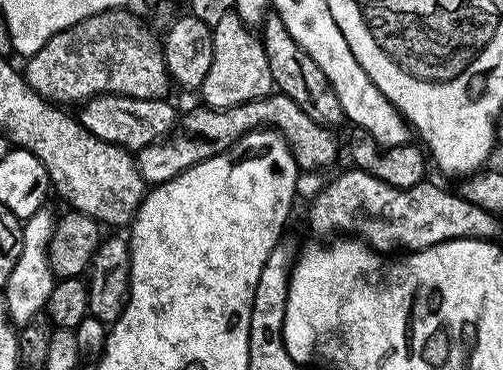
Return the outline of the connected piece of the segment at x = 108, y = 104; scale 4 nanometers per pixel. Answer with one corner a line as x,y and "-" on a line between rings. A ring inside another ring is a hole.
95,95
93,99
85,100
77,108
76,118
84,129
88,129
96,137
114,143
118,147
125,147
131,153
137,153
144,146
166,139
175,130
180,115
179,112
174,112
173,105
166,99
137,99
127,95

